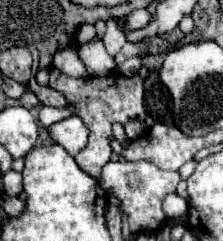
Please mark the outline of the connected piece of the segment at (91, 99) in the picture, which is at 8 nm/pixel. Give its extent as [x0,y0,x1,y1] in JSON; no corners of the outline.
[50,68,146,180]

